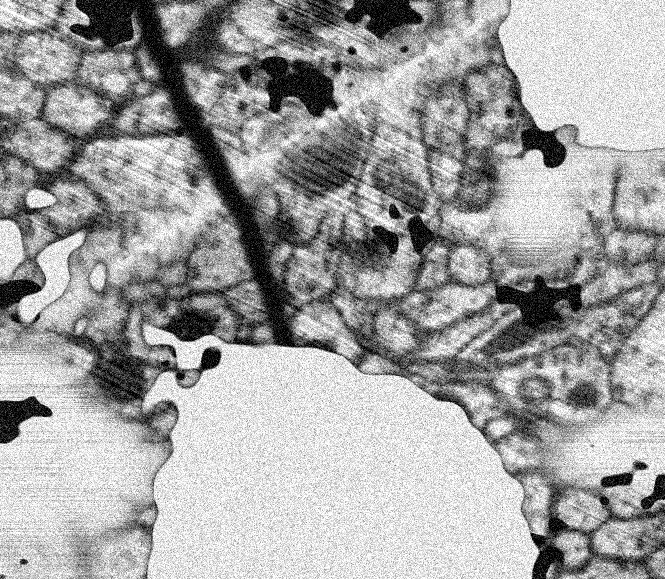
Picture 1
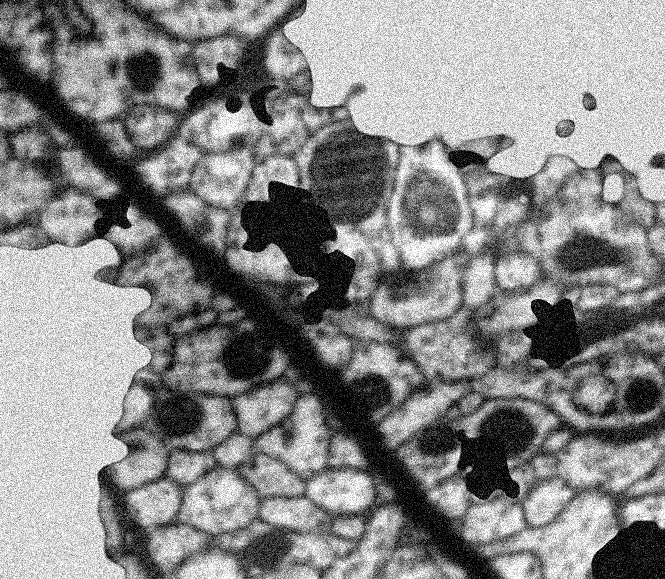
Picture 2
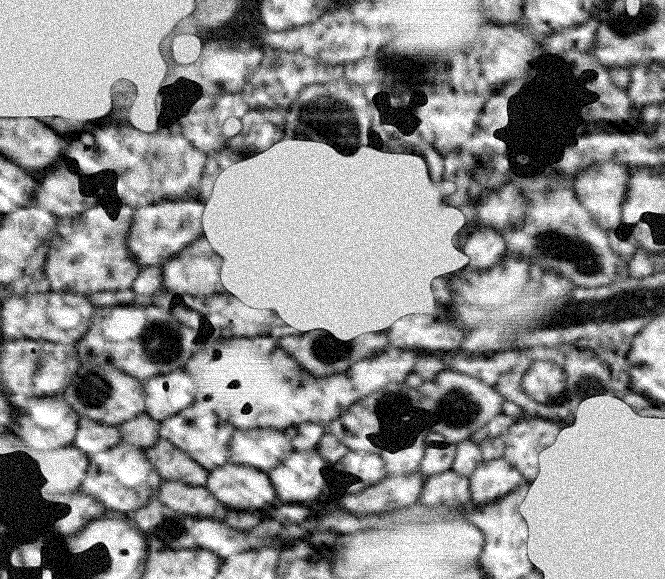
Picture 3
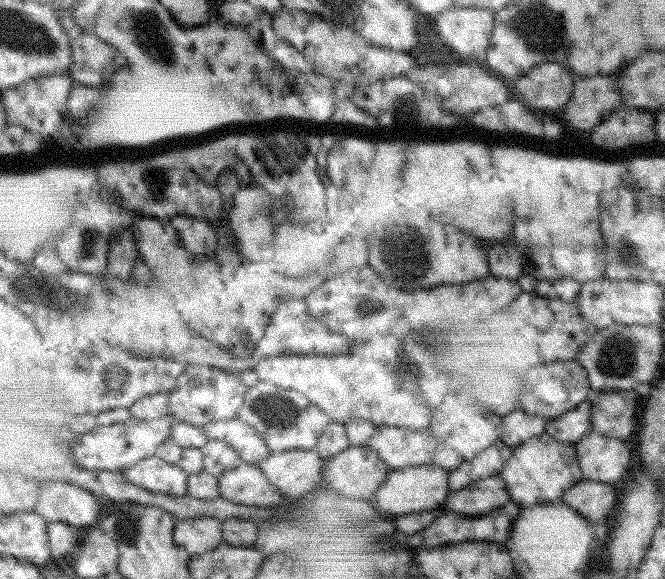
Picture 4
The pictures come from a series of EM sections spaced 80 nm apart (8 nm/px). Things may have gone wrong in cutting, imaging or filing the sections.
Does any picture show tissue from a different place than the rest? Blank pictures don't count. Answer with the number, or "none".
none

